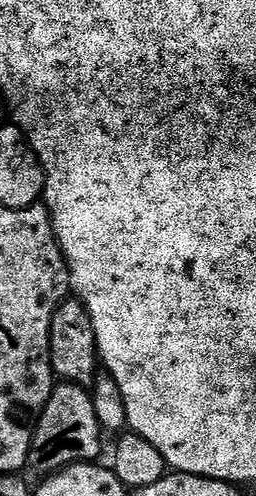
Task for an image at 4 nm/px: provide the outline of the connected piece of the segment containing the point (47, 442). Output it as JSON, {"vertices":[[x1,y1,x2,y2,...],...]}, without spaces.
{"vertices":[[57,384,34,426,27,472,32,472,36,479,47,479,72,465,95,462,99,458,96,456,100,453,100,437,102,430,98,415,94,415,91,392,80,385]]}

